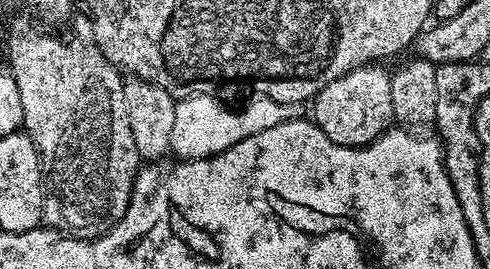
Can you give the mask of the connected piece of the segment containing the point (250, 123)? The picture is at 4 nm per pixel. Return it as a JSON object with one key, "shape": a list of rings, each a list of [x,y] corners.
{"shape":[[[188,96],[184,100],[177,100],[174,134],[170,134],[171,155],[180,160],[204,160],[207,156],[216,156],[230,146],[242,142],[242,138],[250,138],[250,134],[258,134],[262,130],[270,130],[270,126],[297,119],[302,111],[301,105],[274,102],[265,96],[256,96],[249,100],[252,101],[240,109],[228,108],[232,106],[219,96]]]}

